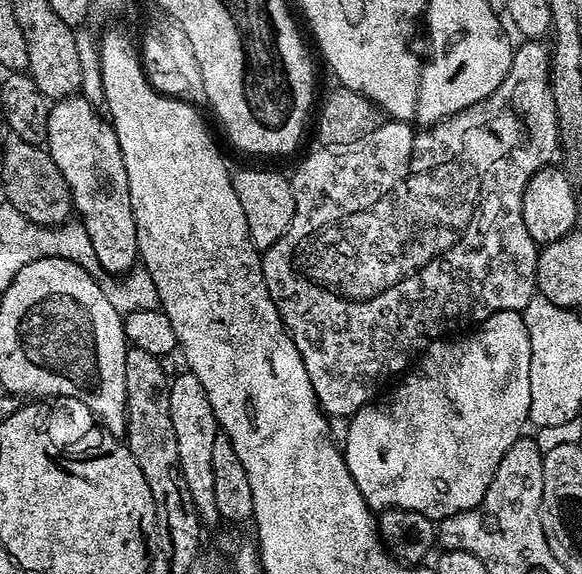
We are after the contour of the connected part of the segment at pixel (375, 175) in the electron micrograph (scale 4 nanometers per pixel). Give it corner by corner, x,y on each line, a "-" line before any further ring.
519,42
514,48
514,60
508,69
508,77
504,77
504,81
500,81
500,85
484,101
449,115
429,129
415,129
411,124
397,121
383,122
381,127
344,149
317,149
295,169
294,175
289,176
294,198
292,225
288,225
284,237
280,237
280,241
276,241
276,245
269,247
262,255
262,272
282,324
286,326
296,349
300,349
318,404
327,416
355,415
375,398
374,394
393,375
401,376
428,344
453,336
463,329
473,328
498,311
522,312
528,301
532,301
538,291
540,247
532,241
532,237
528,237
522,206
528,181
532,181
541,167
551,166
555,162
554,154
557,156
560,151
558,114
554,108
554,88
550,85
551,62
552,51
545,42

